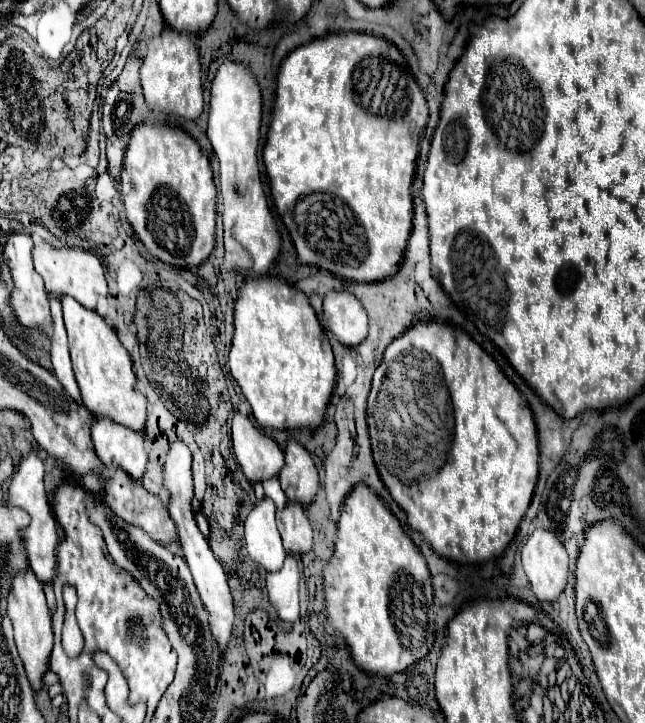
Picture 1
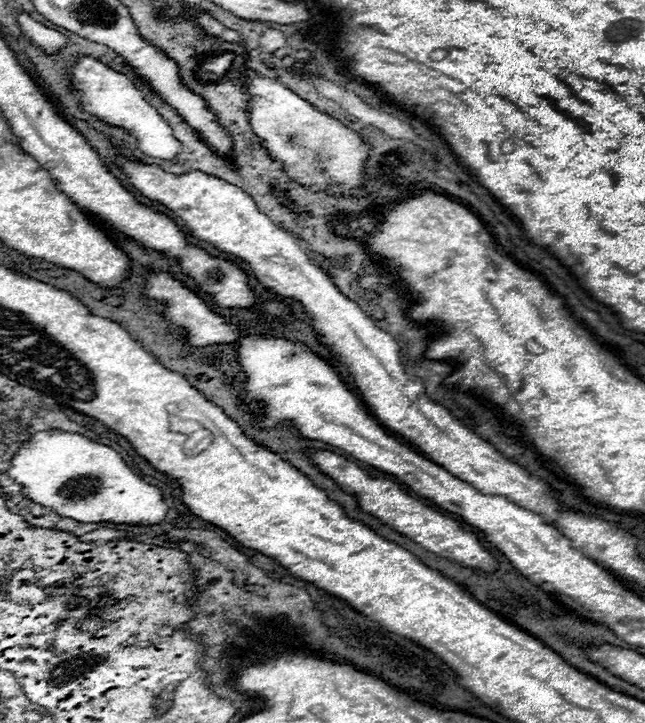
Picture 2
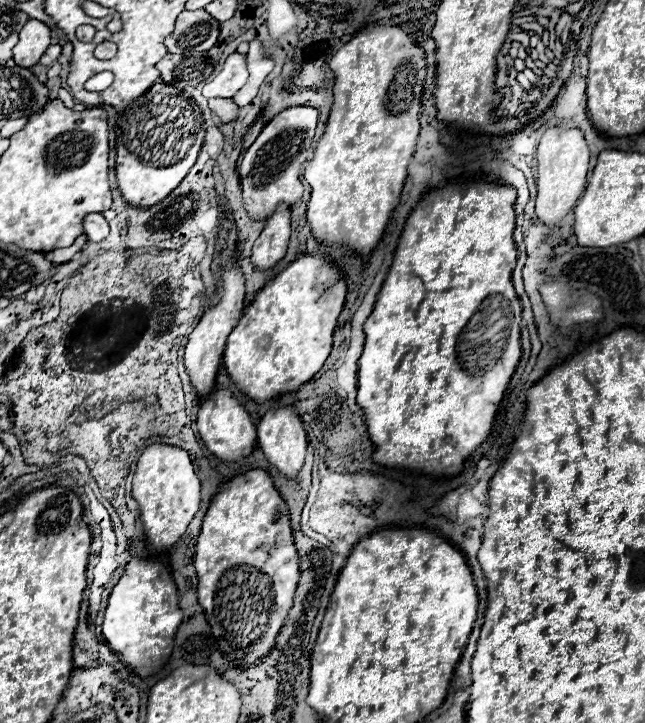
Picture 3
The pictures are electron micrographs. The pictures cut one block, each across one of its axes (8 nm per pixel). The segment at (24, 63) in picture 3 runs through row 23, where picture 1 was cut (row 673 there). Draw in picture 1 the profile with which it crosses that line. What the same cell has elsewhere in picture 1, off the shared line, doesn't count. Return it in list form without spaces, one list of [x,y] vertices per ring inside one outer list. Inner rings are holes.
[[[30,568],[18,572],[12,578],[12,588],[8,594],[8,618],[14,626],[14,640],[16,640],[20,658],[24,662],[28,680],[34,690],[40,690],[42,674],[48,670],[48,656],[52,648],[52,624],[50,624],[50,612],[46,606],[42,582],[36,578],[36,574]]]

